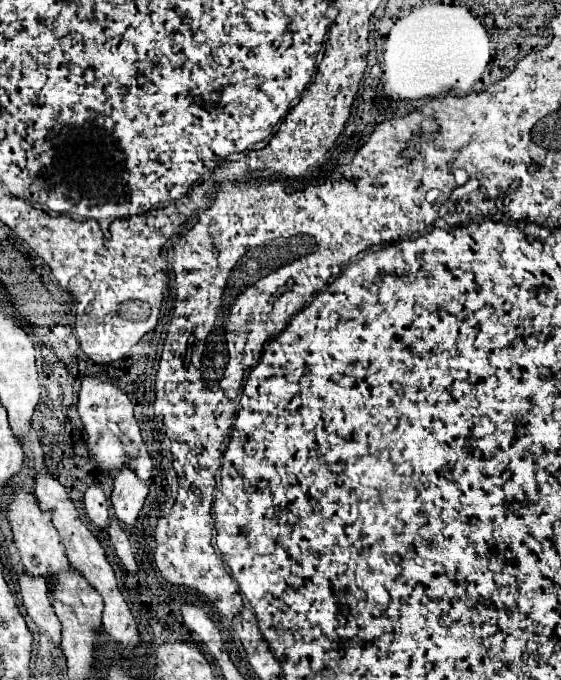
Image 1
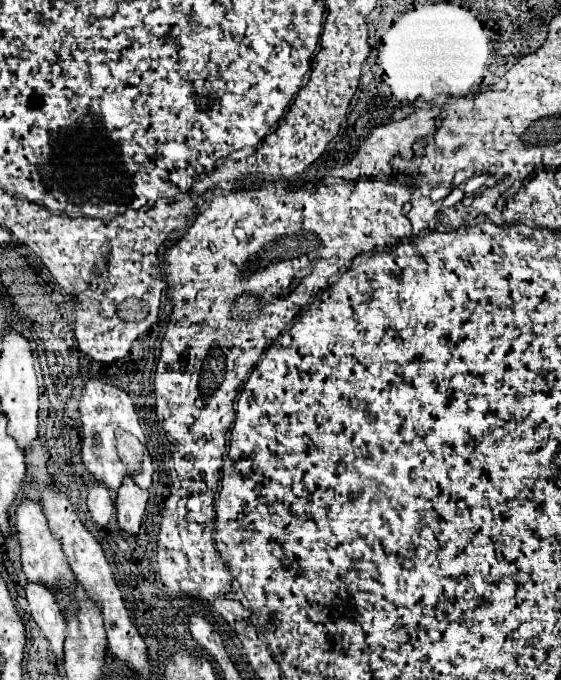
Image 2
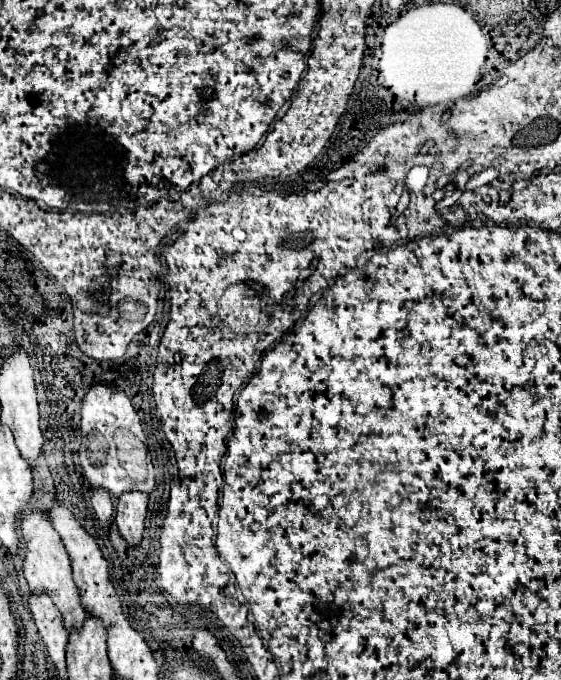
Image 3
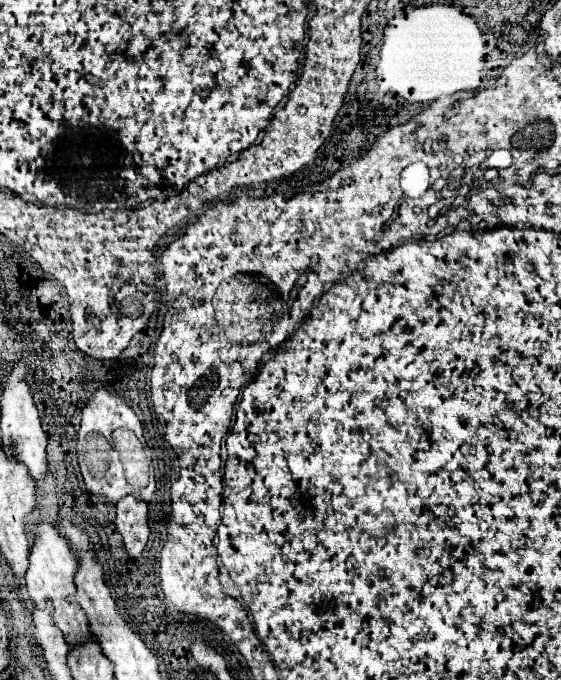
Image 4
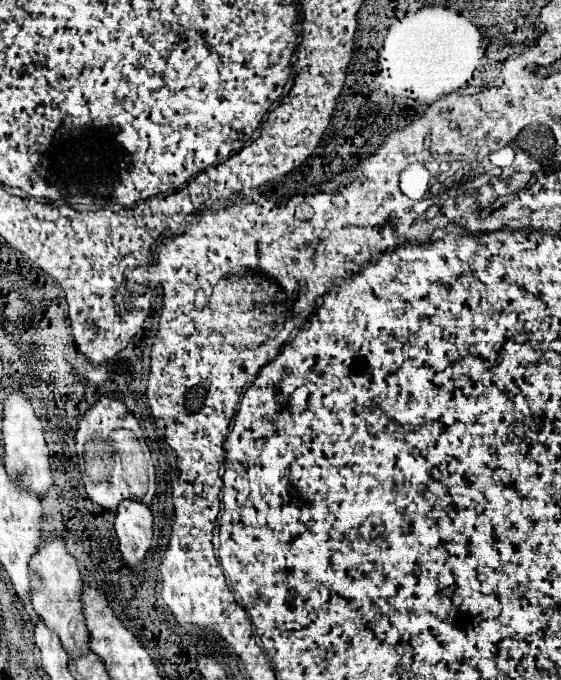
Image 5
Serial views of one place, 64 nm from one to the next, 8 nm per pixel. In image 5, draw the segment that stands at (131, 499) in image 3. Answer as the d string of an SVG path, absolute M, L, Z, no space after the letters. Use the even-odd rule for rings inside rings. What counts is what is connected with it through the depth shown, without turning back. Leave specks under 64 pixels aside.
M122 500L116 514L120 552L126 564L140 564L152 542L152 512L138 500Z

